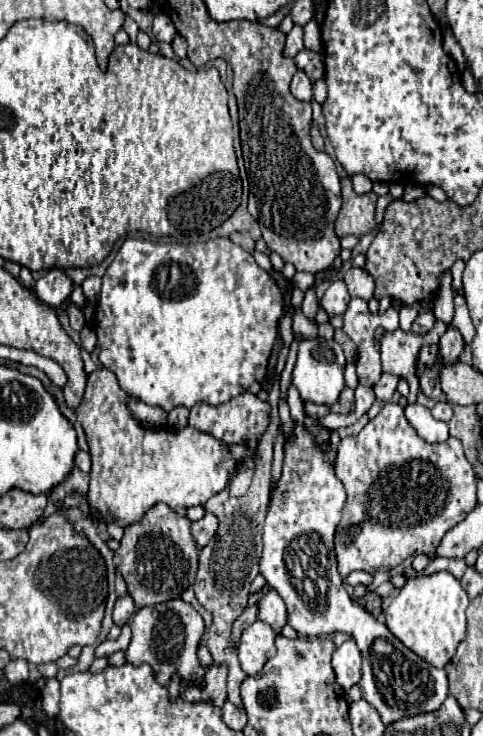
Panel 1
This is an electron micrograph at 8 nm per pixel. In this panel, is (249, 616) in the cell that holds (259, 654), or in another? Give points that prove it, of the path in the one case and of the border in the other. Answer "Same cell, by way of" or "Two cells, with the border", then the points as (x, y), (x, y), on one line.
Two cells, with the border (236, 645), (238, 645), (242, 633), (249, 626), (251, 626), (253, 622), (256, 622), (258, 619)

